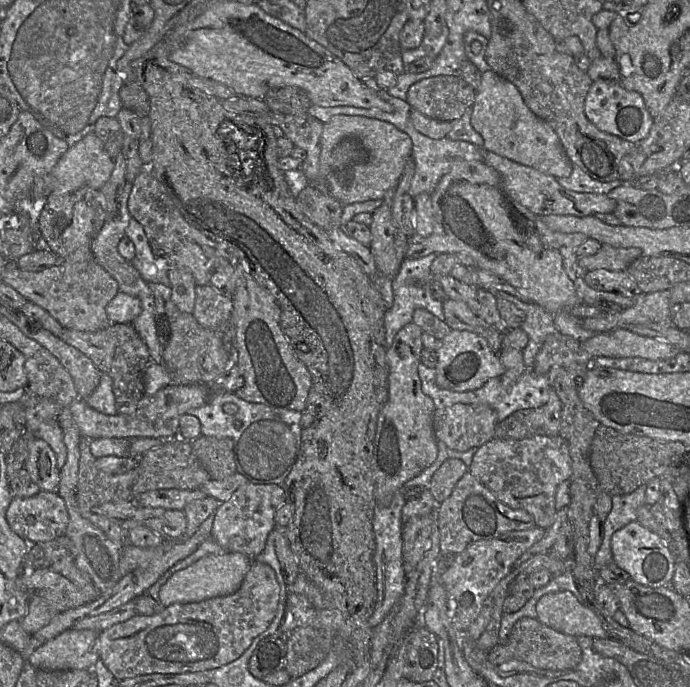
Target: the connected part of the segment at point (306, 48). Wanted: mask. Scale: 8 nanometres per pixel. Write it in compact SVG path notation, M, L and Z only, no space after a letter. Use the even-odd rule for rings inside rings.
M224 1L213 3L210 7L208 7L202 14L197 16L193 21L186 25L176 25L166 36L166 42L169 51L169 59L179 64L187 69L189 69L196 77L208 78L219 82L230 89L232 89L235 93L244 97L258 98L263 99L267 93L272 90L293 86L300 88L306 92L309 99L312 102L312 105L322 106L322 107L356 107L356 108L365 108L365 109L379 109L383 112L393 112L394 107L386 100L381 98L377 92L368 88L362 80L357 78L352 70L337 56L332 54L328 49L324 46L316 42L315 40L309 38L306 33L298 30L297 28L293 28L282 20L273 17L263 11L257 3L253 4L244 4L235 1Z

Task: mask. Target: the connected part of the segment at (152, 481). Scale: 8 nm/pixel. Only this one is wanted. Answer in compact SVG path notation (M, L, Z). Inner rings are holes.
M81 436L79 441L77 503L82 516L114 541L127 541L128 531L107 517L93 512L92 509L94 507L99 507L108 502L116 503L135 500L139 495L150 490L197 489L211 479L206 469L193 453L191 442L182 438L169 439L162 445L145 452L138 458L137 465L123 474L108 474L96 467L96 458L90 450L92 440Z

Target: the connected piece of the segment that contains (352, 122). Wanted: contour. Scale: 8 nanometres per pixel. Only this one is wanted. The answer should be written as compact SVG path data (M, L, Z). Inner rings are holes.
M334 116L324 124L321 135L320 178L325 181L328 193L343 205L383 199L390 189L398 185L408 160L412 158L412 147L409 135L391 123L361 116ZM349 137L359 141L365 159L356 163L350 174L343 178L332 171L331 155L333 149Z

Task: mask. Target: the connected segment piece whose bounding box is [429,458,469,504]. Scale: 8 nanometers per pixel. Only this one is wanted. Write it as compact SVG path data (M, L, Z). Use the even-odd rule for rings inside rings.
M450 458L443 462L434 473L429 489L438 504L443 503L453 492L462 476L469 467L458 458Z

